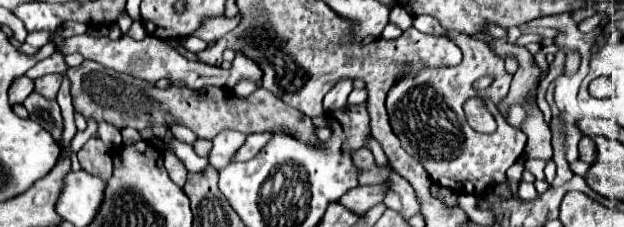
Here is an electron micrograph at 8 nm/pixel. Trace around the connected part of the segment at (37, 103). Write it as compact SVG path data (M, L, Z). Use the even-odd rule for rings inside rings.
M31 92L31 96L27 96L23 106L27 108L31 120L41 124L45 130L49 130L57 142L61 140L61 126L63 126L61 124L61 110L55 100L47 100L47 98L39 96L37 92Z

